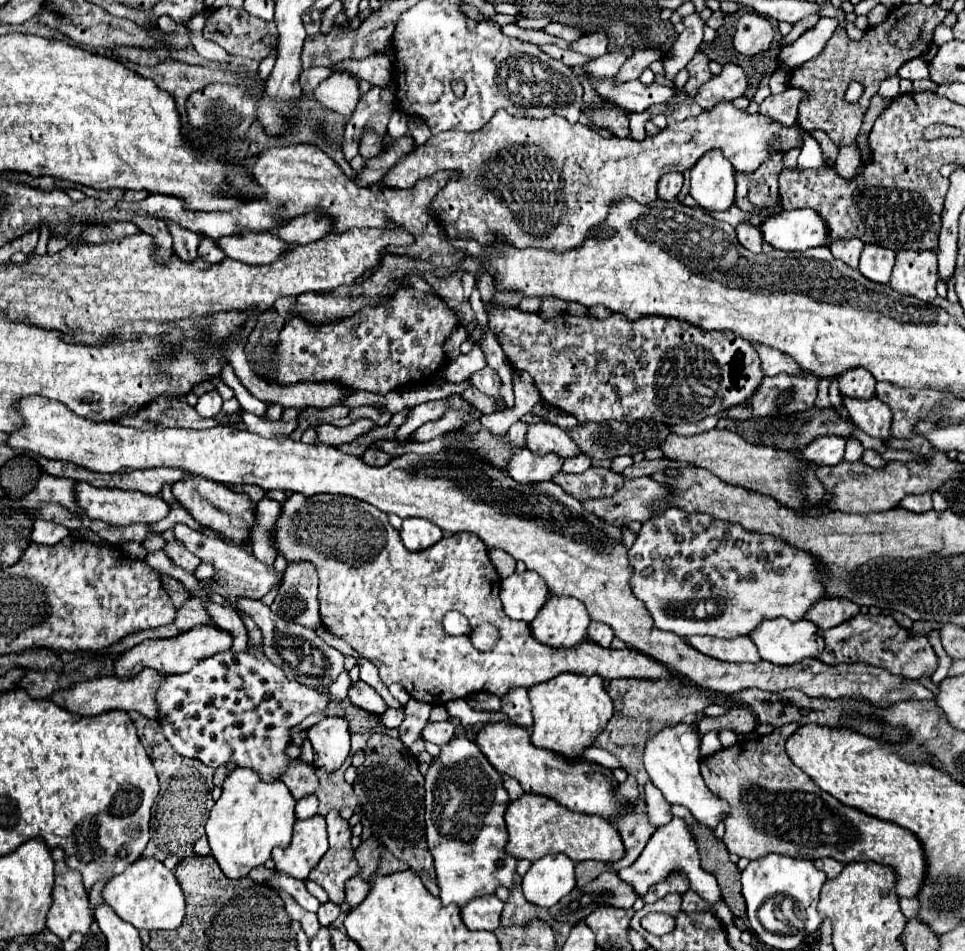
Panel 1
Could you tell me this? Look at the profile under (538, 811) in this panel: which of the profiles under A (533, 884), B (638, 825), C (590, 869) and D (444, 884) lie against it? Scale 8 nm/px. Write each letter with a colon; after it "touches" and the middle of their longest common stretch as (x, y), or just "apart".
A: touches (555, 852)
B: touches (622, 844)
C: touches (592, 860)
D: touches (507, 833)

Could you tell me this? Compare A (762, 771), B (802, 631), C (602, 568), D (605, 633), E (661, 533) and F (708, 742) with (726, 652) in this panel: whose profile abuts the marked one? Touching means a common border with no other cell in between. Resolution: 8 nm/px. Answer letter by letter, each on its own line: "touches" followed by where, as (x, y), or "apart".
A: apart
B: touches (754, 646)
C: touches (715, 658)
D: apart
E: touches (715, 637)
F: apart

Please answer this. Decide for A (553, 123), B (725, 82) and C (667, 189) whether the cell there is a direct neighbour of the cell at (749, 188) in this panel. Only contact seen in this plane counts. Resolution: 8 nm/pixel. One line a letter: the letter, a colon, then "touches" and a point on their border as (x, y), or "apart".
A: touches (759, 166)
B: apart
C: apart

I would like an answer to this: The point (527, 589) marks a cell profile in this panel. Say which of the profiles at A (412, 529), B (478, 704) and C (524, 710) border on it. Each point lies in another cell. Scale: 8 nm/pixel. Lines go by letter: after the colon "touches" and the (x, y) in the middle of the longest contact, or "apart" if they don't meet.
A: apart
B: apart
C: apart

